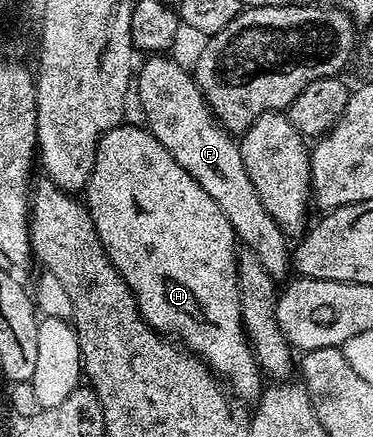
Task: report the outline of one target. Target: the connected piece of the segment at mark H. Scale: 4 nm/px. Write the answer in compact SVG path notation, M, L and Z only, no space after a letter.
M127 125L114 126L108 134L103 136L95 153L93 173L85 187L85 195L87 194L85 205L91 214L97 236L105 248L109 260L117 268L117 272L123 277L125 284L129 284L129 288L135 293L139 311L146 322L160 334L168 339L178 340L192 354L202 358L224 383L229 384L230 393L236 399L258 399L264 389L265 378L260 371L259 361L255 359L255 353L251 351L247 331L243 329L243 309L239 299L238 264L236 262L237 239L233 228L229 224L229 220L225 220L225 212L221 212L221 208L217 208L213 196L209 196L209 192L205 192L205 188L201 188L201 184L197 184L197 180L193 176L189 176L189 172L185 172L185 168L181 168L181 164L177 164L177 160L173 160L171 153L154 138L150 130L142 125L139 125L140 127Z

